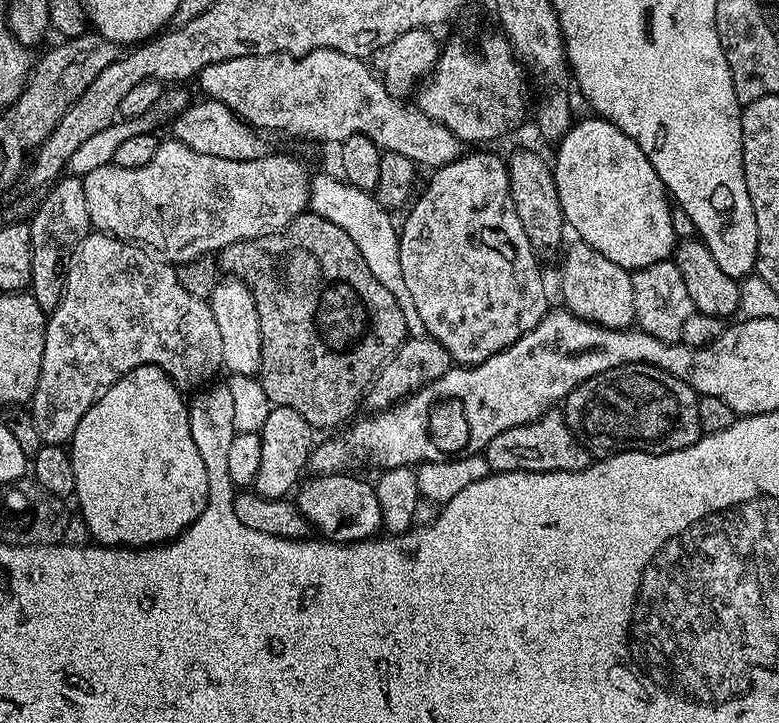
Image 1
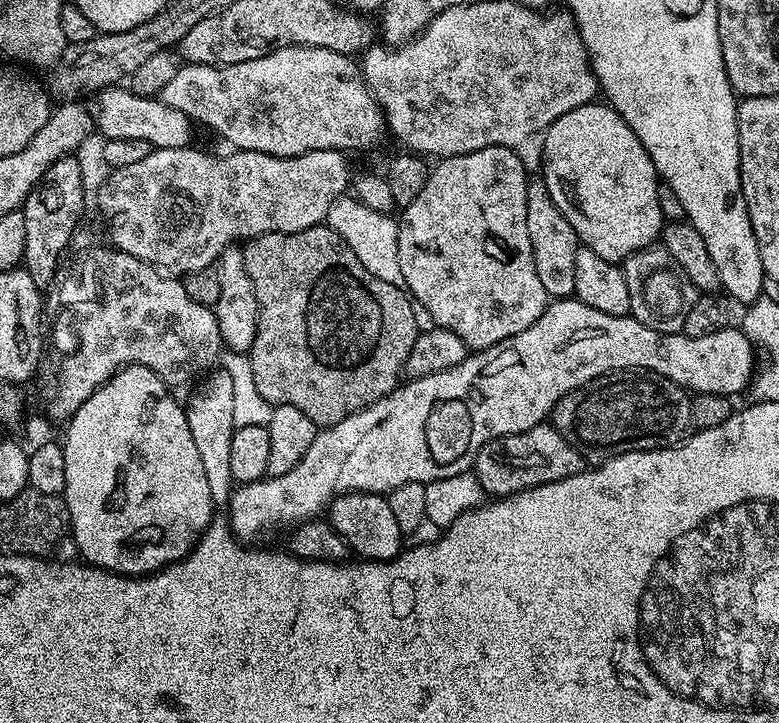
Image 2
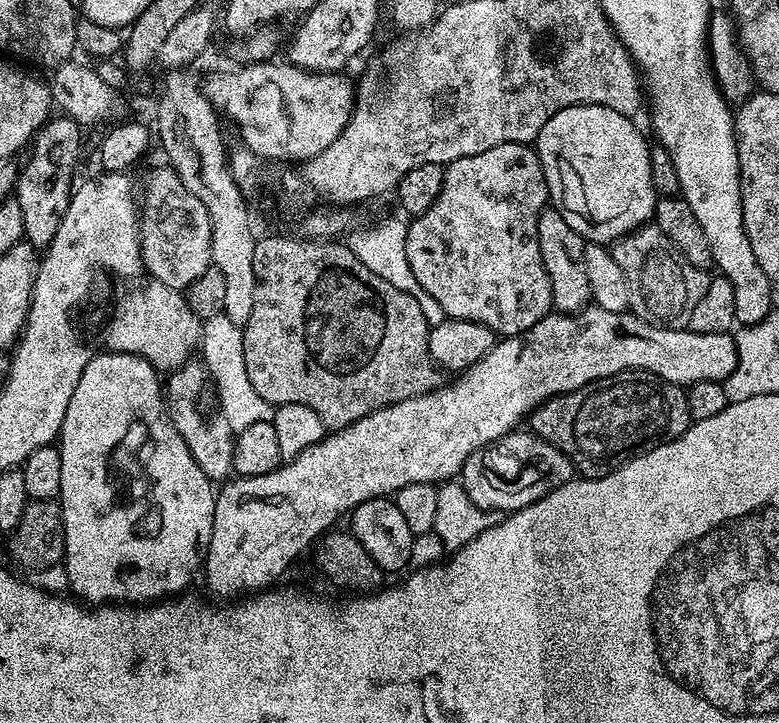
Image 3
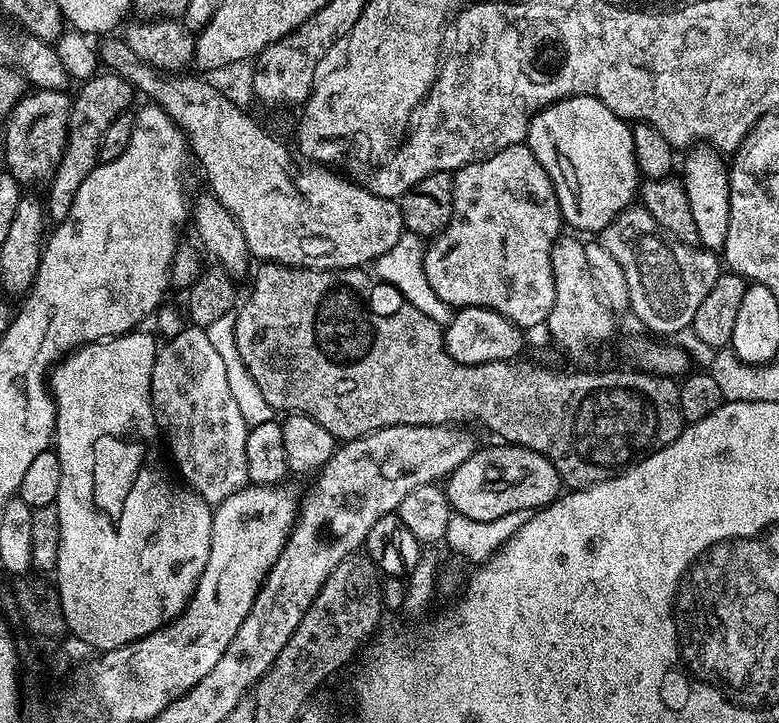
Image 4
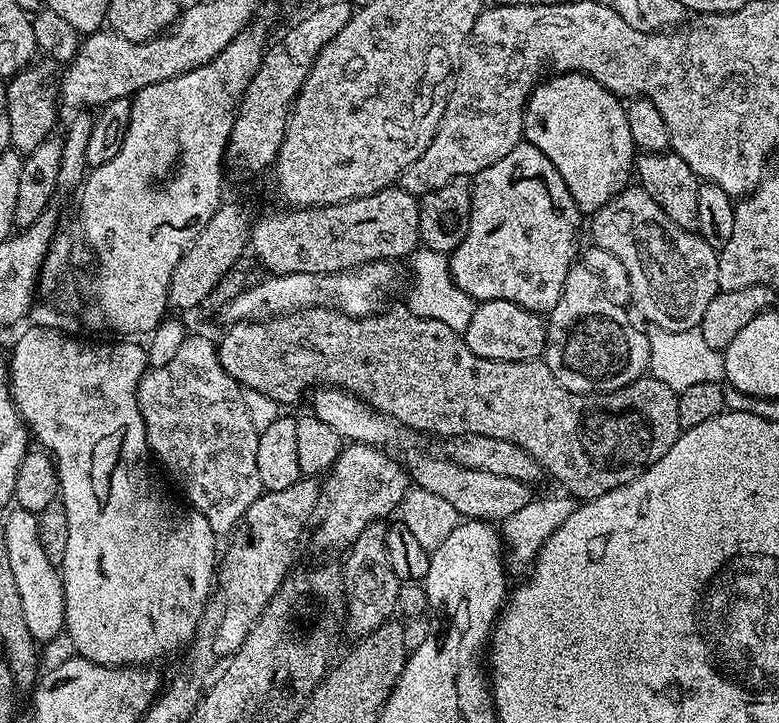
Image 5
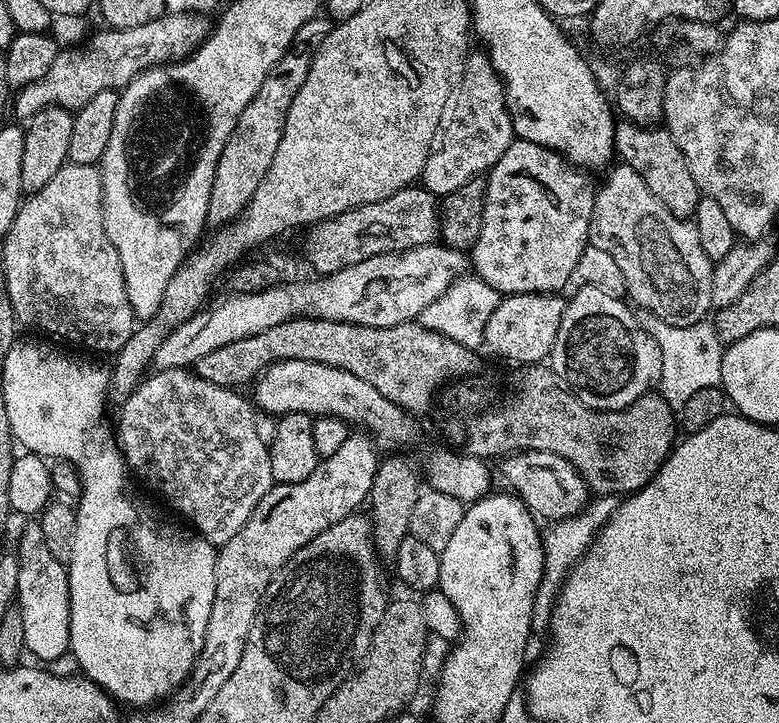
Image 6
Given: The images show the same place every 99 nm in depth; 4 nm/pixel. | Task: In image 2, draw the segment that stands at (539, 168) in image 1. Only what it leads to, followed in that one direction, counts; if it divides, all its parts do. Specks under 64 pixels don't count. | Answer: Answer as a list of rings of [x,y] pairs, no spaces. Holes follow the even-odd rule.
[[[529,179],[526,190],[526,230],[530,234],[530,250],[534,254],[534,270],[538,270],[538,279],[542,282],[542,290],[546,290],[549,298],[568,298],[574,293],[574,258],[578,258],[578,250],[582,247],[576,237],[574,226],[566,222],[562,210],[554,206],[554,198],[550,198],[550,190],[543,179]]]

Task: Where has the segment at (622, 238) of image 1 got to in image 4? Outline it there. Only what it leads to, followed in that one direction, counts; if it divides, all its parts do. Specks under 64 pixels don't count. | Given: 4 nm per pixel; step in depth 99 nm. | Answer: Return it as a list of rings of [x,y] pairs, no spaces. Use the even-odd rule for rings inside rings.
[[[571,96],[546,106],[530,122],[526,143],[534,158],[542,162],[542,170],[550,174],[563,223],[567,227],[569,224],[570,227],[577,228],[572,229],[577,233],[599,234],[623,208],[629,207],[637,199],[642,177],[636,169],[634,138],[629,121],[614,114],[614,110],[598,102],[598,98]]]

